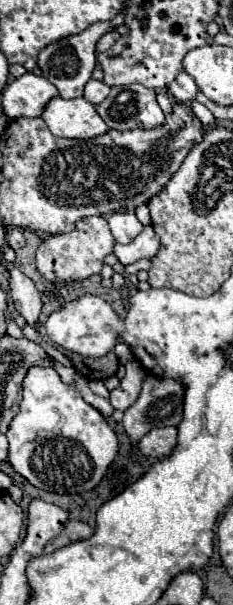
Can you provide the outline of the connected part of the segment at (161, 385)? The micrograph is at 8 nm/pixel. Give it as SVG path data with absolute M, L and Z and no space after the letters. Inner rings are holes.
M146 377L136 403L124 411L122 425L132 445L154 427L178 425L182 421L182 385L178 381L162 381Z

